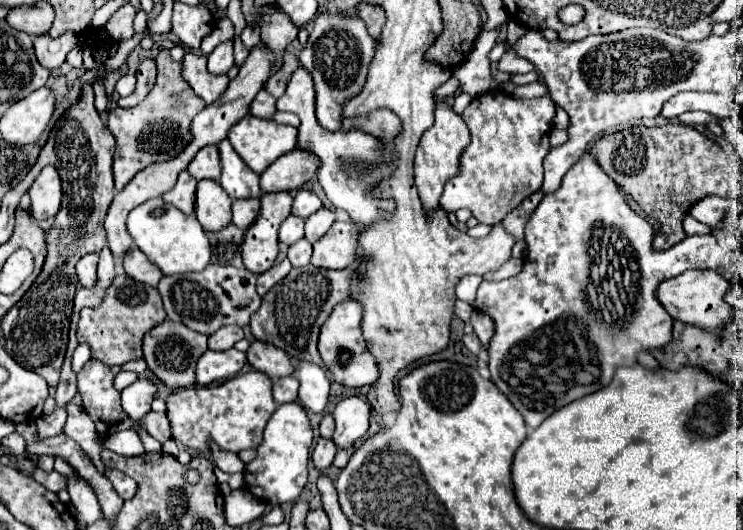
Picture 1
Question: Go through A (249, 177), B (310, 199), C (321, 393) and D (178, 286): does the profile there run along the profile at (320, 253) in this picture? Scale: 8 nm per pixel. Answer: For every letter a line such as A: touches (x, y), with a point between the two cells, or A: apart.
A: apart
B: apart
C: apart
D: apart

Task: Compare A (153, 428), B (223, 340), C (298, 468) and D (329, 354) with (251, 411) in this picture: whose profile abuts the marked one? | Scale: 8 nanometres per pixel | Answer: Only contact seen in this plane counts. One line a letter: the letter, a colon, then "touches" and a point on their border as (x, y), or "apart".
A: touches (169, 424)
B: apart
C: touches (265, 426)
D: apart

